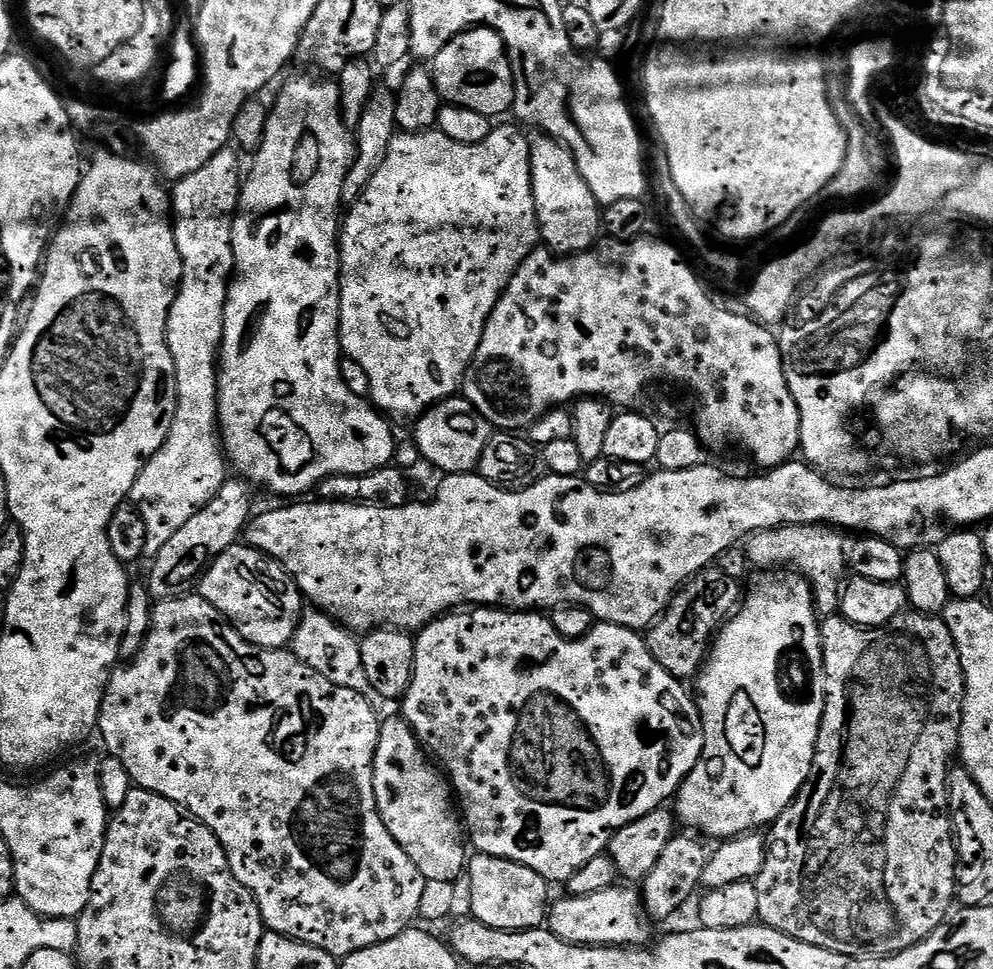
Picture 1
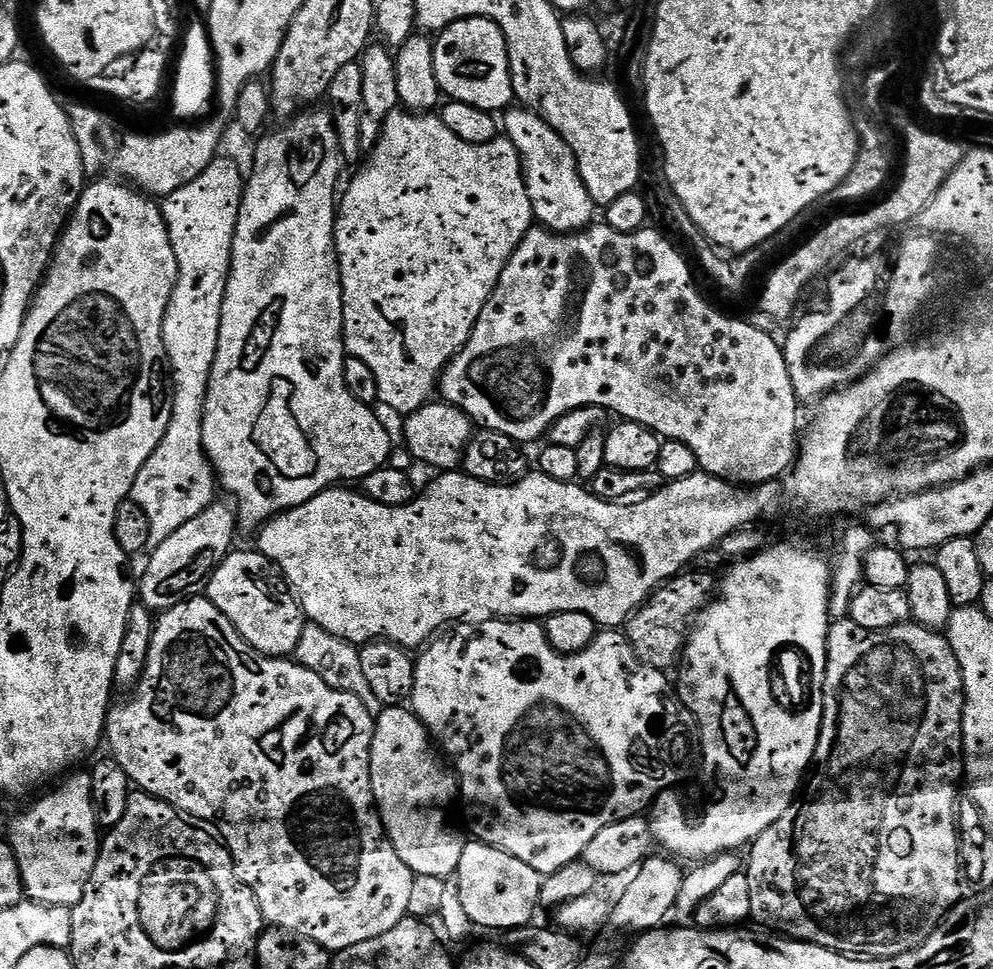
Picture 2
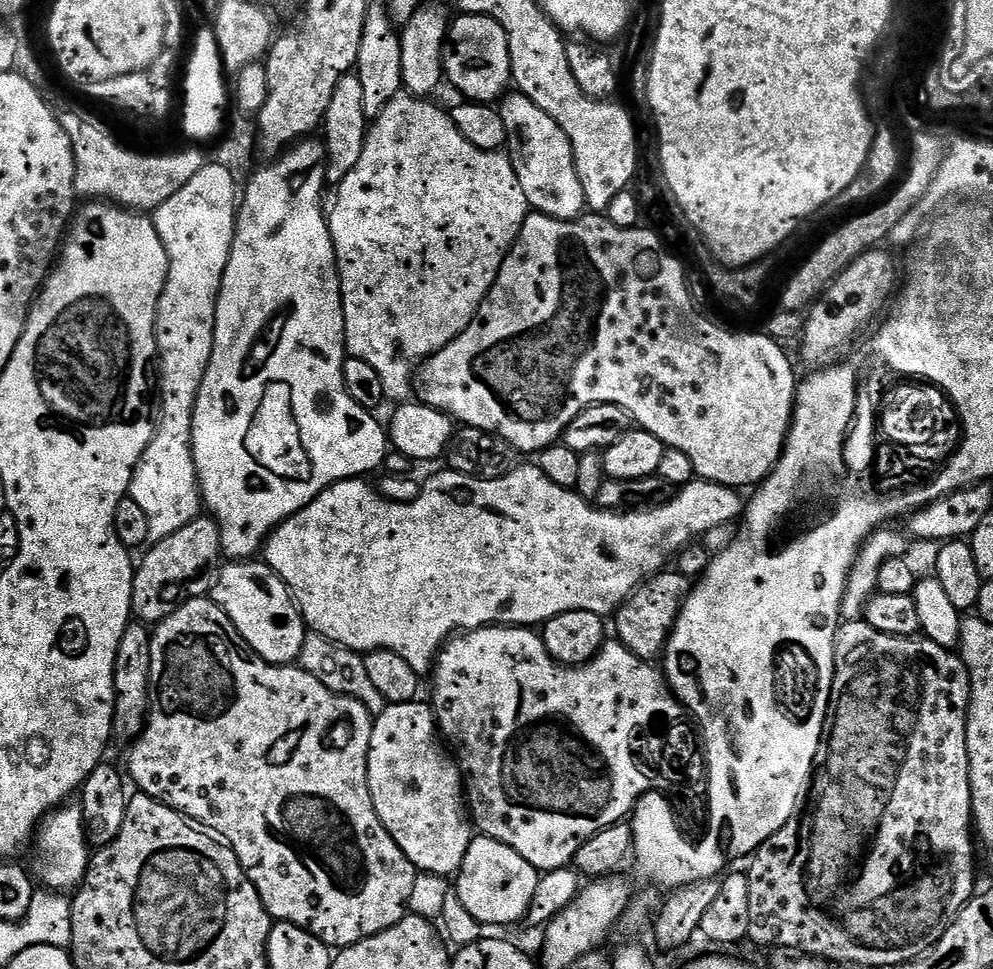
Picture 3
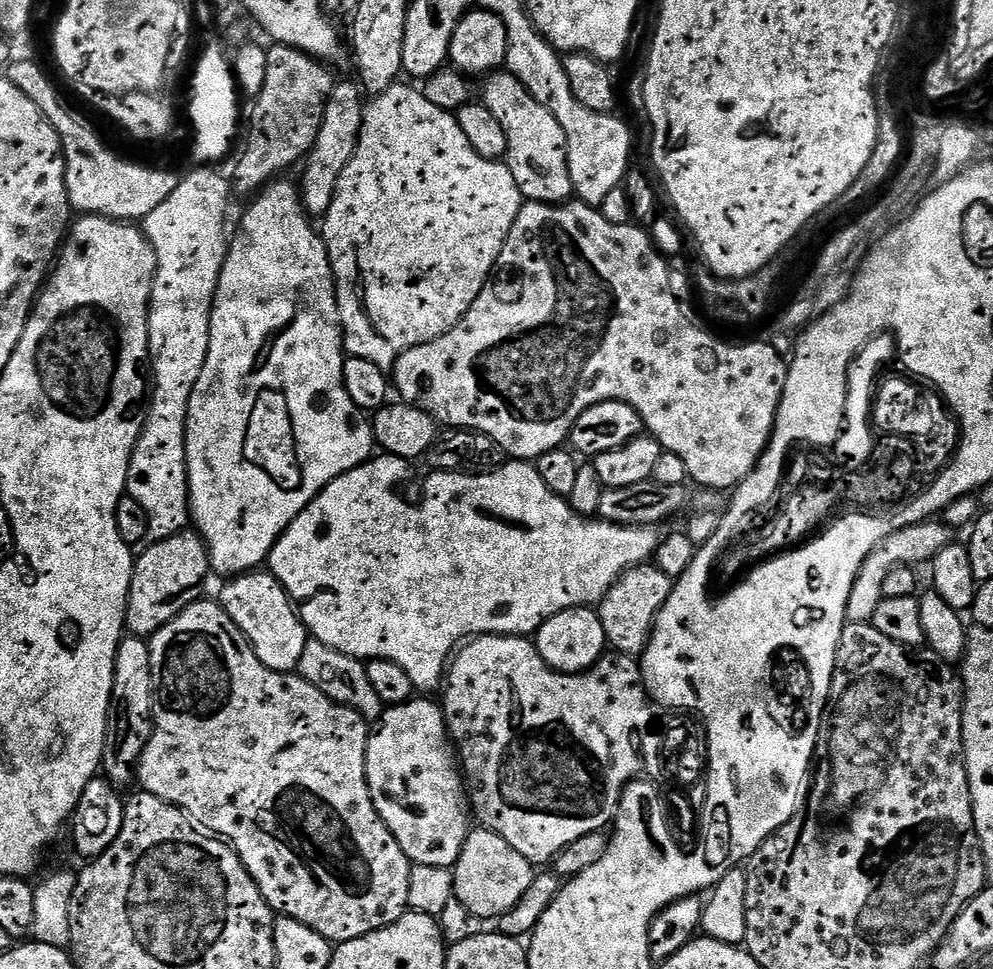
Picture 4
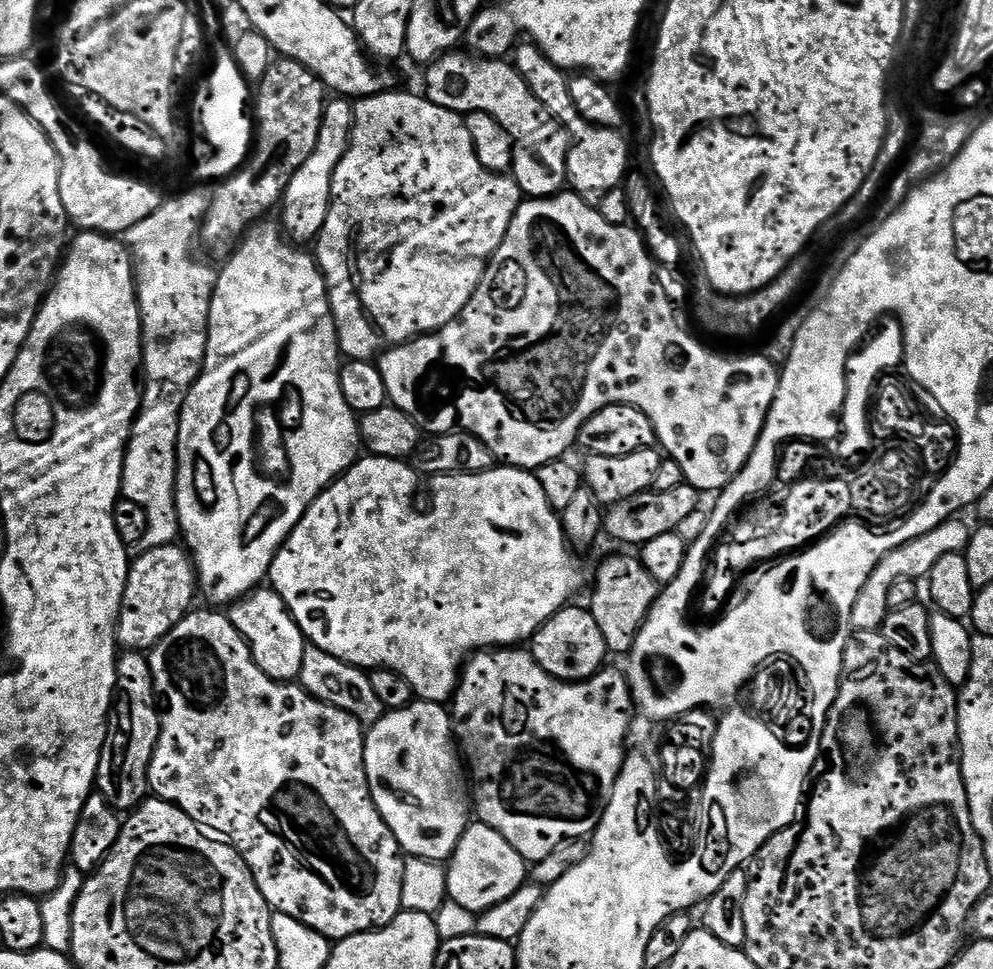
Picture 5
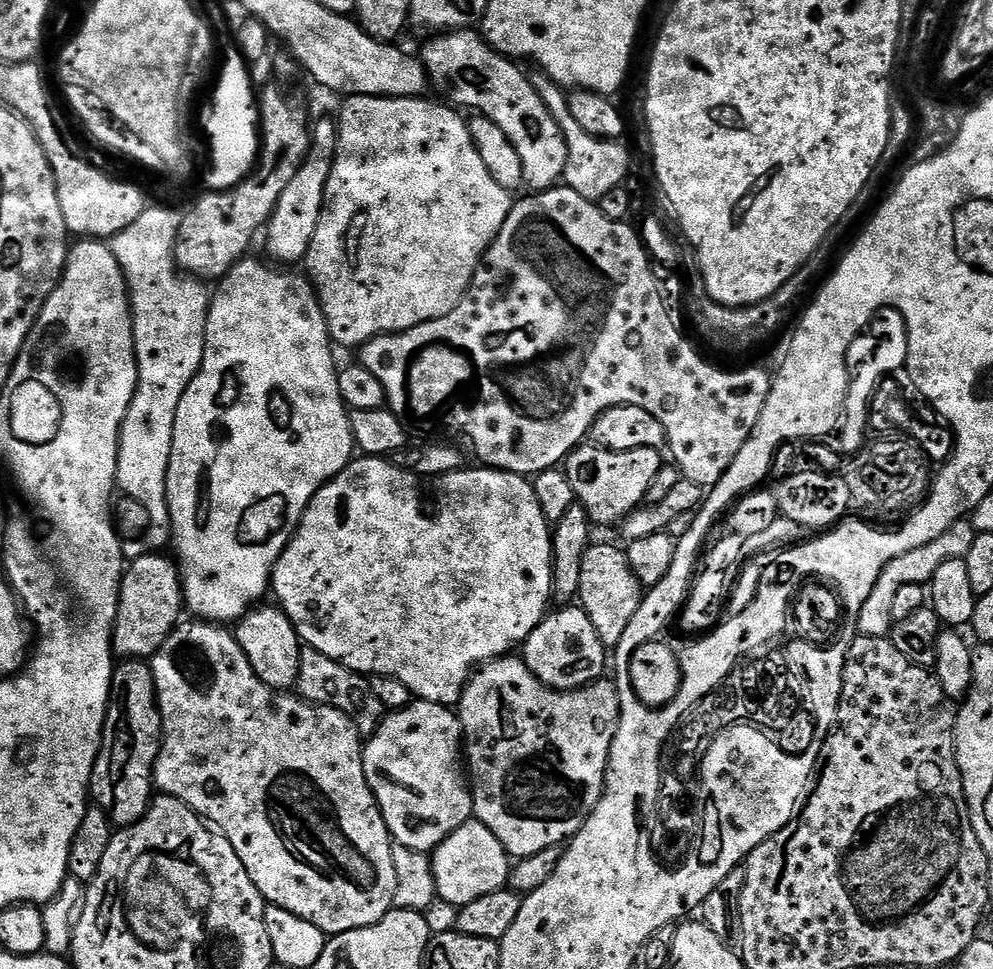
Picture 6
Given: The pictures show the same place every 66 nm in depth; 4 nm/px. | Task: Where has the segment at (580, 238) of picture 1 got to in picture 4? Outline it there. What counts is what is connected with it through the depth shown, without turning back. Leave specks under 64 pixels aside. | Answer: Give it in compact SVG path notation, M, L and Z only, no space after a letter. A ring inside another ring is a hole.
M497 70L487 77L484 84L484 96L482 103L502 122L502 130L506 130L506 142L508 143L508 154L506 163L510 174L514 174L514 182L518 182L521 197L533 204L562 204L573 199L572 179L568 169L568 143L562 126L558 126L558 118L550 114L547 103L536 100L522 82L507 70Z

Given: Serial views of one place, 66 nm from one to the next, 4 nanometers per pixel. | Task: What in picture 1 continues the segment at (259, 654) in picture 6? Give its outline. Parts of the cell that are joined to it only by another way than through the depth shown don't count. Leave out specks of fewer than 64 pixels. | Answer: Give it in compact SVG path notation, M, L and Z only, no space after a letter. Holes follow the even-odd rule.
M233 546L225 550L221 556L217 556L208 565L203 576L198 581L198 594L210 606L214 606L224 616L225 620L237 628L250 643L258 645L260 648L284 648L291 645L292 635L296 632L296 627L300 624L302 615L302 597L300 589L292 582L281 564L272 557L260 552L257 548L247 546Z

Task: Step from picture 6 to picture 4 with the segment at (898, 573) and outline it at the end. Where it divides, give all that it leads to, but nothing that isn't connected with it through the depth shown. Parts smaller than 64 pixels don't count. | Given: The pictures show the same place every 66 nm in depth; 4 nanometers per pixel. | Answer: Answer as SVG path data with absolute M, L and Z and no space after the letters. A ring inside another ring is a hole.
M929 518L922 524L912 524L908 528L903 528L882 541L866 558L850 590L850 602L846 606L847 623L867 624L874 618L874 610L878 610L878 606L884 601L882 586L885 585L886 578L892 570L898 567L917 566L916 564L927 565L945 546L953 543L953 540L953 529L949 528L947 523Z

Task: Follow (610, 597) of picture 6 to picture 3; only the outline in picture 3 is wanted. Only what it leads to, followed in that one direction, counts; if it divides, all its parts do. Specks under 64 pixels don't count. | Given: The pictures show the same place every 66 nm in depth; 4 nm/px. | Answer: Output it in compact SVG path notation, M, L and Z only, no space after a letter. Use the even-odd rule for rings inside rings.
M665 570L652 577L647 584L636 589L634 595L616 609L615 639L626 646L638 658L652 662L663 653L668 646L668 634L676 625L680 608L684 598L690 591L689 577L684 576L679 570Z

